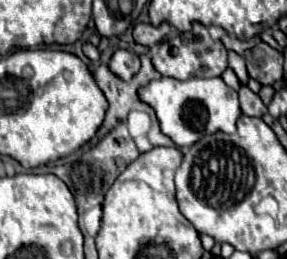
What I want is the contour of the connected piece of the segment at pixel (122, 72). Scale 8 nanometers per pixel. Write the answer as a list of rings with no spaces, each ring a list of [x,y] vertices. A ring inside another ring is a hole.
[[[118,49],[112,57],[110,57],[110,63],[108,63],[110,71],[114,75],[118,75],[120,79],[124,81],[130,81],[138,69],[140,69],[140,57],[136,53],[130,53],[126,49]]]

